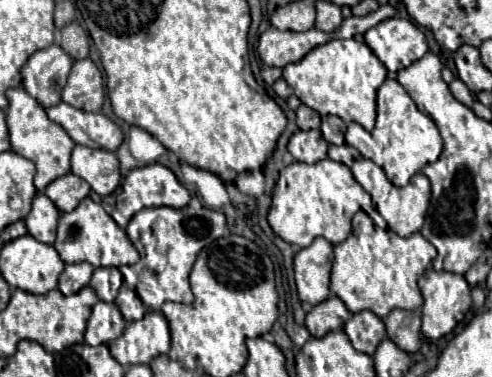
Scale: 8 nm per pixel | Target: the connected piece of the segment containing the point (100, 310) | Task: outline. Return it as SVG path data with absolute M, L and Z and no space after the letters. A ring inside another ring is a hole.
M99 301L93 307L93 313L87 321L85 343L89 345L109 343L123 334L126 324L126 320L115 303Z

